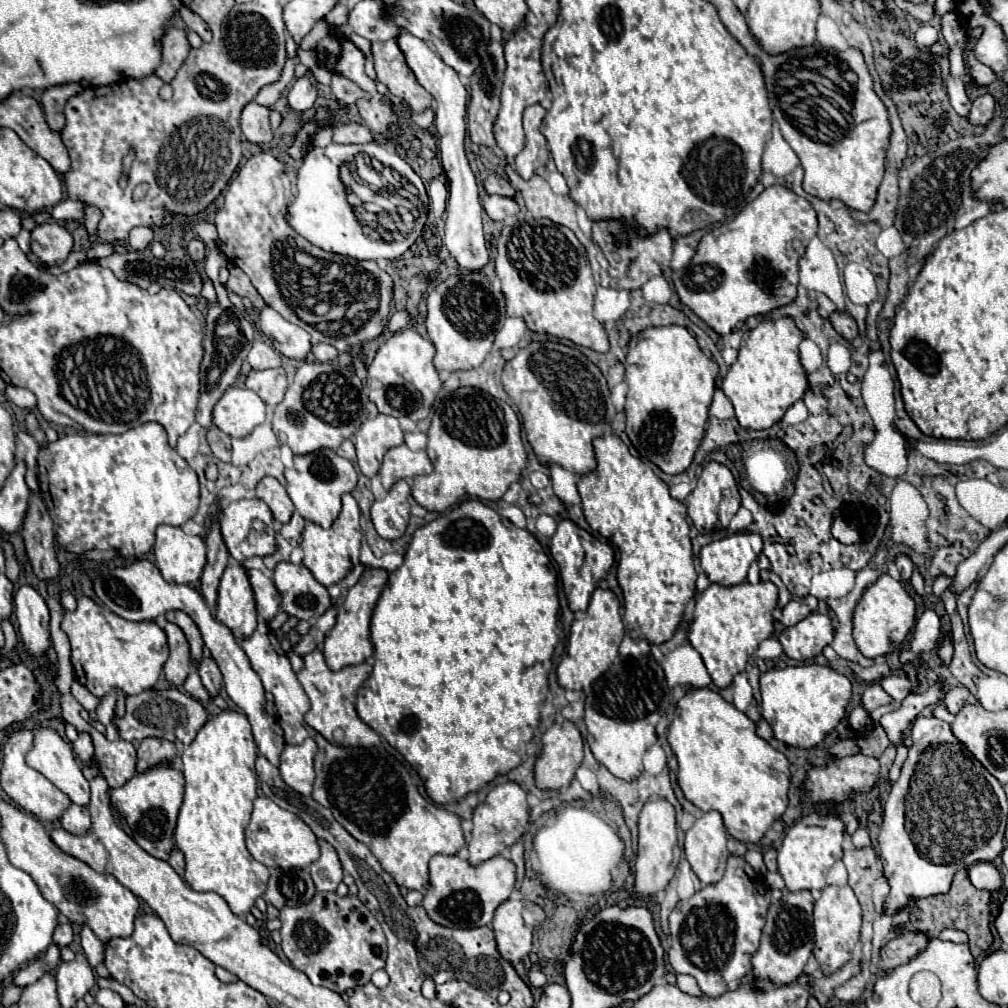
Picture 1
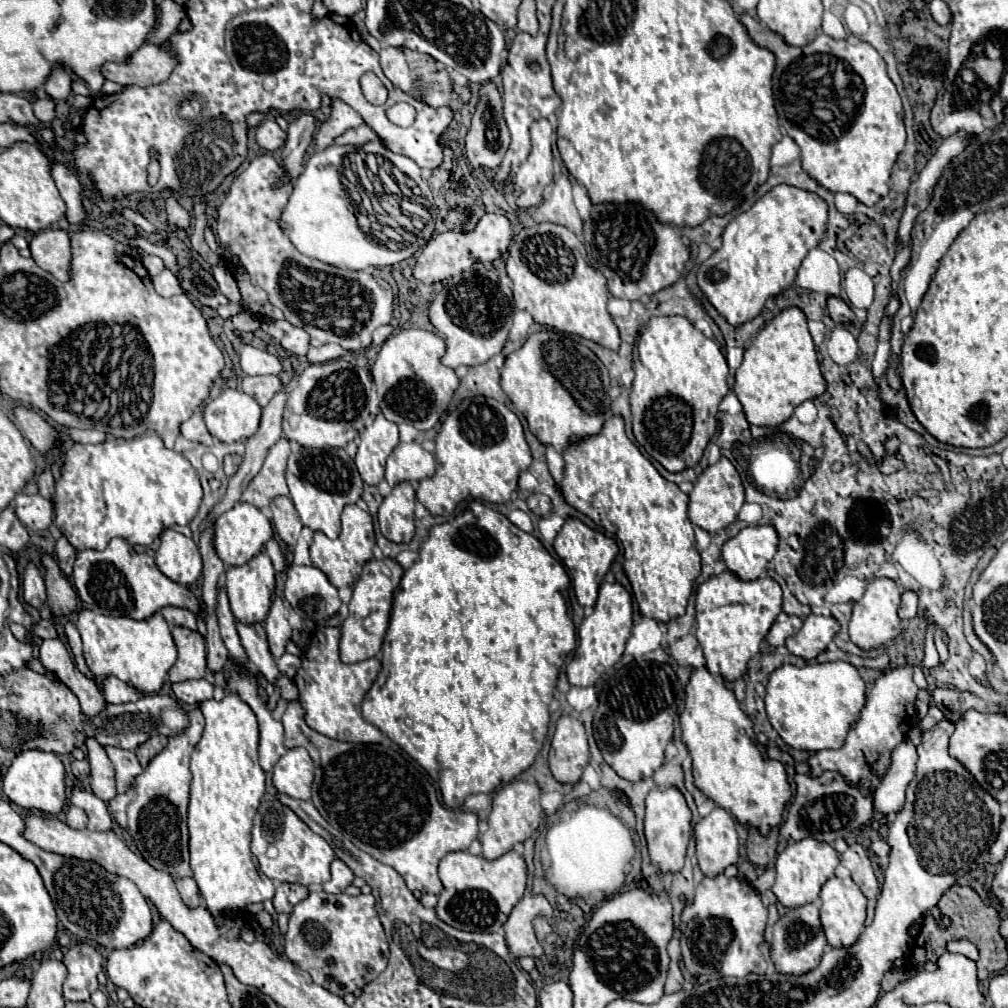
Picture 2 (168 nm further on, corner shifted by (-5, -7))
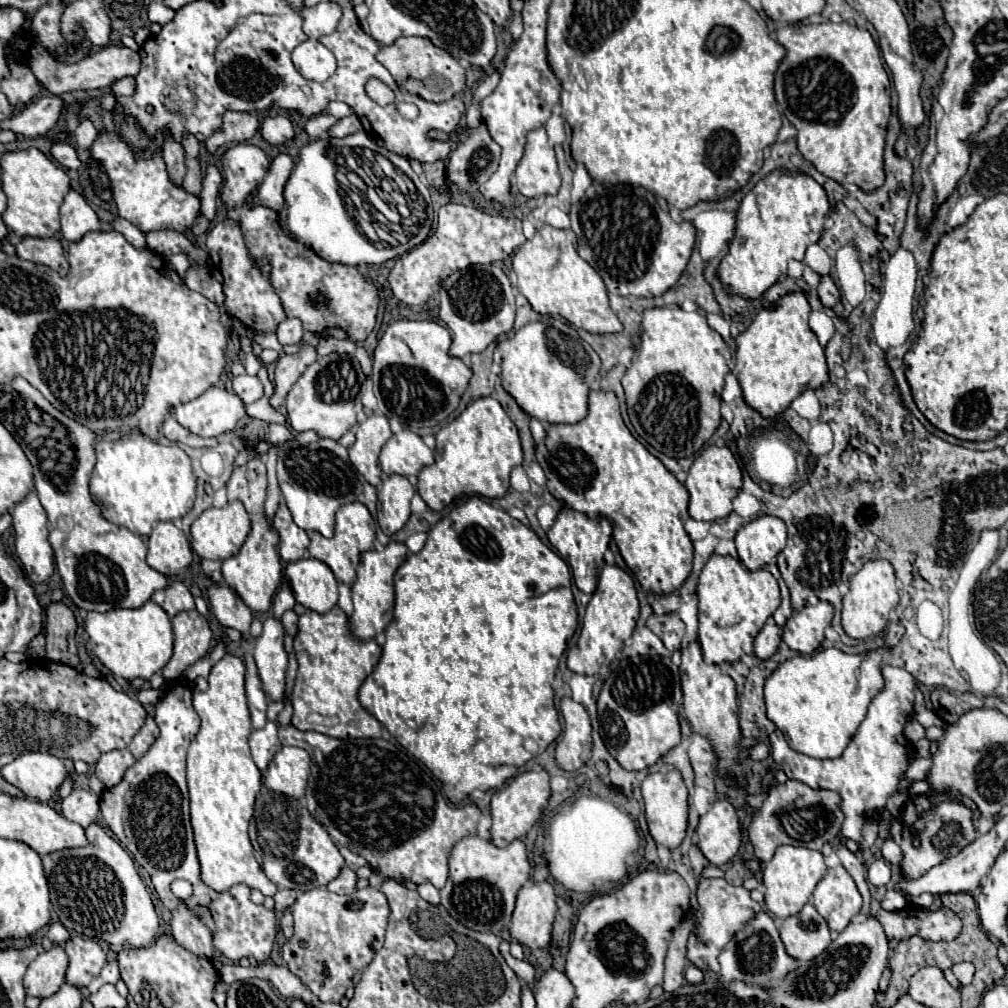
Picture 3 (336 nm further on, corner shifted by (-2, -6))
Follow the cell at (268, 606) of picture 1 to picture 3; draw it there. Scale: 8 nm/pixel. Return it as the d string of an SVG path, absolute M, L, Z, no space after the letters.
M274 615L264 621L264 631L256 639L254 661L264 691L270 695L270 699L282 699L288 655L284 651L284 625Z

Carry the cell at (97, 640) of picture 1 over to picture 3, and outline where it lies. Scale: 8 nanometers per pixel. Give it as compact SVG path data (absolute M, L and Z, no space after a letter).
M154 601L144 603L140 609L112 609L106 613L90 611L84 621L84 631L92 643L92 653L102 661L102 665L114 675L122 679L150 679L154 673L162 671L162 667L172 657L172 625Z

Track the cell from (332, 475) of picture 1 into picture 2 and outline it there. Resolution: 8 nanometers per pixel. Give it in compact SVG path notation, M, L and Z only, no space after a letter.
M301 448L291 452L285 478L303 526L313 532L325 532L329 538L339 536L341 510L347 504L355 504L363 494L363 480L355 462L343 448Z

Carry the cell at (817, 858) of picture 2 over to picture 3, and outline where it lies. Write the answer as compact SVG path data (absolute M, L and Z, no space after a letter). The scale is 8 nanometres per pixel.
M790 845L778 847L772 861L768 861L762 871L762 883L766 885L764 897L766 897L768 911L782 919L796 915L810 901L816 883L824 875L826 875L826 865L824 865L824 855L820 851L808 849L808 847L790 847Z

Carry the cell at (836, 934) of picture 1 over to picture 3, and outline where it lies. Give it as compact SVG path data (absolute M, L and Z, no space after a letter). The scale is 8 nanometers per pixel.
M842 865L828 869L814 889L814 907L826 919L830 931L842 931L860 913L862 897L854 879Z

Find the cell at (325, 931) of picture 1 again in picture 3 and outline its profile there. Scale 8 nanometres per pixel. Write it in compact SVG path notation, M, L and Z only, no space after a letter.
M326 887L304 891L292 905L294 935L282 945L282 959L320 1001L340 1003L346 989L360 981L362 971L382 949L388 913L384 893L372 887L352 895L330 893Z

